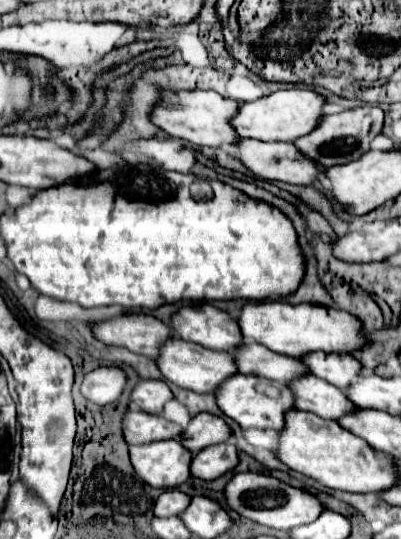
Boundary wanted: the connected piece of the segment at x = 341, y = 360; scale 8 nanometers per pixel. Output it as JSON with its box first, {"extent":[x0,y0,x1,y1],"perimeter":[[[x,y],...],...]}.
{"extent":[303,352,363,388],"perimeter":[[[311,352],[303,362],[309,366],[309,370],[317,376],[327,380],[329,384],[337,388],[347,388],[347,384],[353,384],[363,370],[363,364],[353,358],[351,354],[325,354],[325,352]]]}

